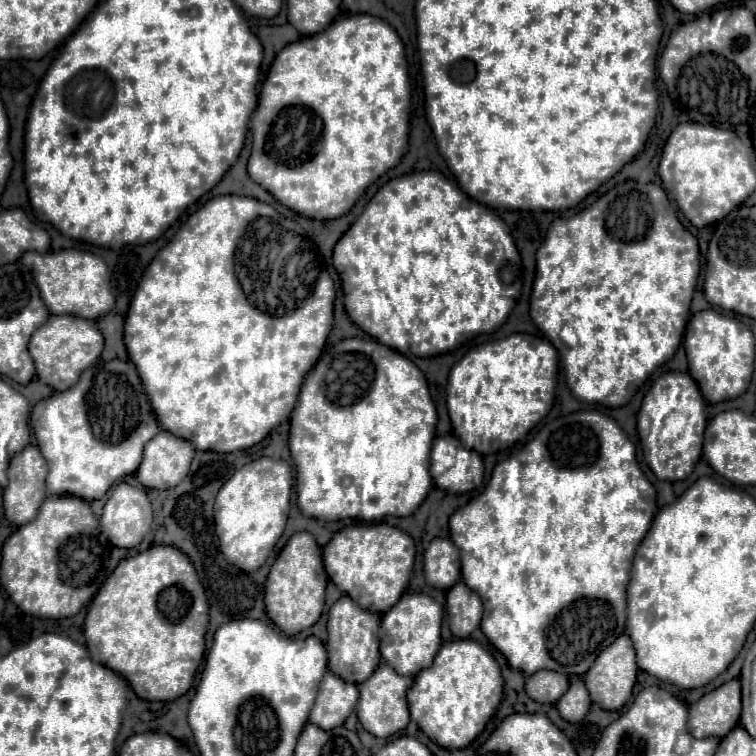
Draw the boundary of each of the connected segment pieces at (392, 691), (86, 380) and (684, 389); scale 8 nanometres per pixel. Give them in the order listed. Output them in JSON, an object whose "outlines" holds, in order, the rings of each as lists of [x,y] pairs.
{"outlines":[[[[382,662],[376,668],[376,672],[364,684],[358,686],[360,698],[358,698],[356,714],[358,714],[358,720],[364,726],[364,730],[368,730],[370,734],[374,734],[378,738],[386,738],[386,736],[392,736],[392,734],[404,730],[410,720],[408,704],[406,704],[406,690],[410,688],[410,684],[412,684],[410,676],[400,676],[386,662]]],[[[112,360],[110,368],[92,366],[84,370],[72,388],[40,400],[32,410],[30,424],[50,468],[48,494],[74,494],[88,502],[104,498],[114,482],[134,474],[144,444],[160,432],[136,366],[124,360]]],[[[686,372],[662,374],[642,400],[638,412],[638,434],[644,452],[644,460],[660,480],[676,482],[684,480],[702,452],[702,438],[706,428],[704,398],[698,384]]]]}

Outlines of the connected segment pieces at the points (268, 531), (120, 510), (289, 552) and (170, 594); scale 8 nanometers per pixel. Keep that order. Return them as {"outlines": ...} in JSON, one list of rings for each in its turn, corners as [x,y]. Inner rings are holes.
{"outlines":[[[[260,458],[244,468],[240,468],[226,484],[220,488],[214,504],[216,534],[220,540],[220,550],[224,558],[238,568],[252,572],[258,570],[278,538],[284,532],[288,518],[288,502],[292,490],[292,472],[284,460]]],[[[120,482],[100,518],[102,532],[118,548],[132,548],[142,542],[152,524],[152,506],[144,490]]],[[[296,532],[278,554],[266,580],[264,604],[266,604],[268,618],[288,636],[294,636],[310,628],[312,624],[318,622],[322,614],[326,582],[328,582],[328,576],[324,572],[322,552],[320,552],[320,546],[316,548],[314,536],[308,532]],[[316,552],[318,552],[318,560],[316,560]]],[[[150,546],[146,552],[124,558],[108,576],[88,606],[84,638],[90,658],[122,674],[142,700],[174,700],[186,694],[204,658],[204,636],[208,628],[208,600],[192,562],[174,546]]]]}

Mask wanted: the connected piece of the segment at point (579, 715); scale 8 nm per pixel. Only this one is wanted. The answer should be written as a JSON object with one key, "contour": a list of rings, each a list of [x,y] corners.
{"contour":[[[580,678],[572,680],[568,692],[556,702],[556,708],[566,722],[580,722],[586,716],[590,708],[590,696]]]}

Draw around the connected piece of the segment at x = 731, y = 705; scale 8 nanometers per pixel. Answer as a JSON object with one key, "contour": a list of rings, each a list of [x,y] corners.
{"contour":[[[728,680],[720,688],[704,694],[690,706],[688,730],[694,738],[726,736],[740,718],[740,682]]]}

